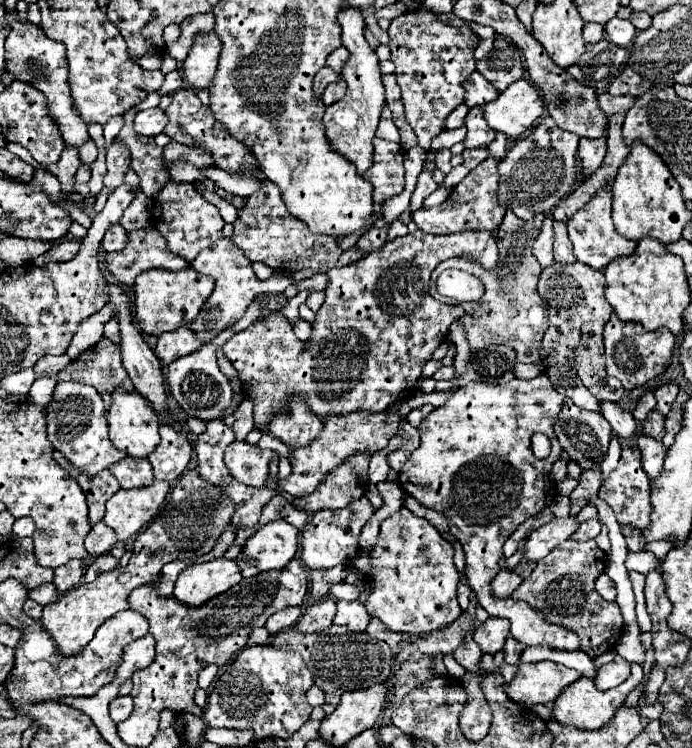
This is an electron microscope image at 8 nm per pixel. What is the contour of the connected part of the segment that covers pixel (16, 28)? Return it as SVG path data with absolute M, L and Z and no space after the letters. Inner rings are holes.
M7 11L5 17L11 17L11 31L9 31L7 39L5 39L7 73L13 73L13 77L17 81L33 85L37 91L41 91L47 97L49 113L51 113L53 121L59 127L59 133L63 137L63 141L65 141L65 147L81 149L81 145L89 139L89 133L87 133L87 125L81 121L79 113L73 109L69 83L67 83L65 45L45 37L43 29L33 25L31 21L21 21L17 11Z

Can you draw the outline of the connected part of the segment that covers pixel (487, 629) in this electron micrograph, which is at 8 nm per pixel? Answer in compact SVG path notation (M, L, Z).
M489 617L473 633L473 639L481 647L481 651L491 655L503 649L507 637L509 637L509 621L497 617Z

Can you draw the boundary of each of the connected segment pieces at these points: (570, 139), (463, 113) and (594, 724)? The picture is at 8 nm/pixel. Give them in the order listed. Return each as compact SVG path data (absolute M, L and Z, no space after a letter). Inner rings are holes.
M545 117L531 135L517 141L499 163L497 197L501 203L525 221L531 221L537 213L551 211L581 181L581 175L577 179L577 143L579 135L559 129L551 117Z
M459 105L459 107L447 117L445 127L447 127L447 129L457 129L457 127L461 127L463 121L465 121L465 117L467 117L467 113L469 113L469 107L467 107L467 105Z
M633 663L633 670L631 670L631 677L619 685L619 687L613 687L609 691L597 691L593 679L577 679L575 683L571 683L569 687L563 689L563 693L557 697L557 701L553 703L553 715L557 717L559 723L563 725L573 725L573 727L579 727L579 729L587 729L587 731L597 731L601 727L605 727L613 717L615 717L615 711L623 705L625 697L639 685L643 677L643 665L641 663Z

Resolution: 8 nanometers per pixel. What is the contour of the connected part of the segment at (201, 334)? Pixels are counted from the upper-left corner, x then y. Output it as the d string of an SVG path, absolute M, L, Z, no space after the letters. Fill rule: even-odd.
M219 239L209 249L203 249L199 253L199 257L191 263L191 267L197 273L209 275L217 281L211 297L205 301L205 305L201 307L197 317L191 321L191 329L193 329L195 337L201 341L201 345L213 341L213 337L217 337L221 333L221 329L217 329L217 323L235 323L235 321L239 321L243 317L247 305L259 293L279 293L295 281L293 275L287 275L287 273L279 273L279 277L271 277L269 281L259 281L253 273L253 263L241 253L241 249L231 239Z

